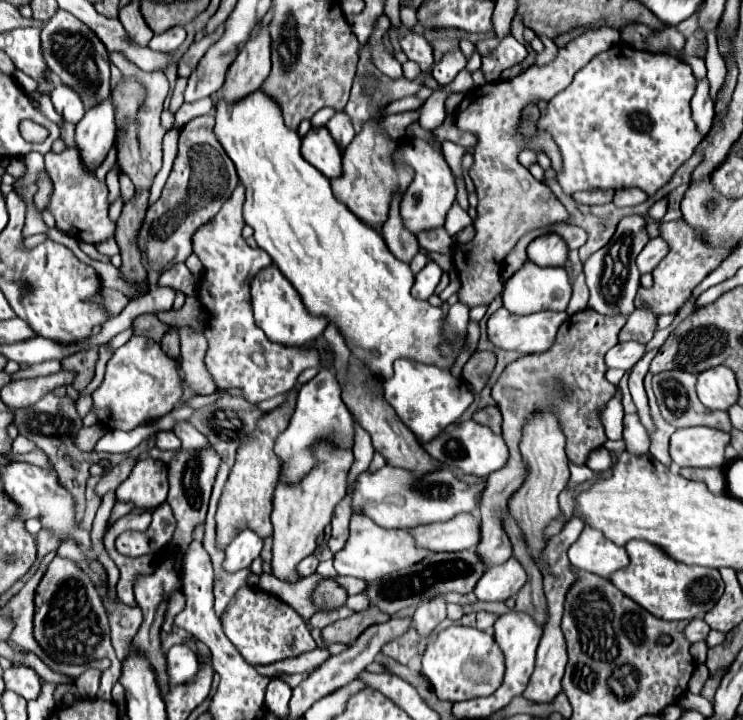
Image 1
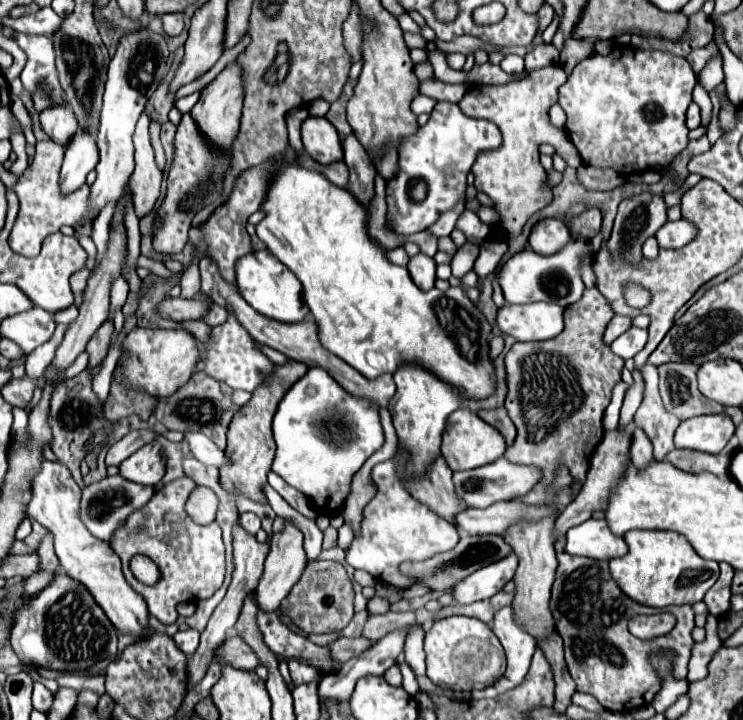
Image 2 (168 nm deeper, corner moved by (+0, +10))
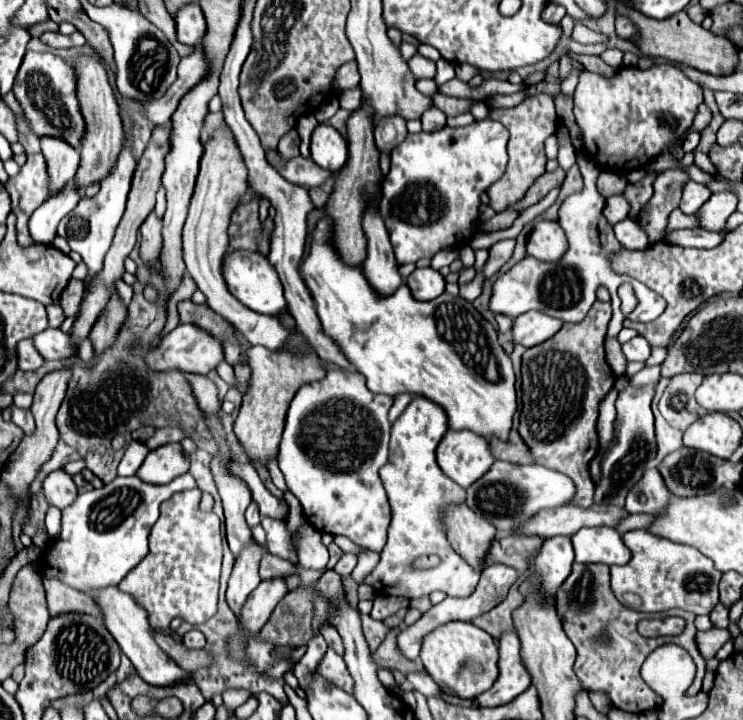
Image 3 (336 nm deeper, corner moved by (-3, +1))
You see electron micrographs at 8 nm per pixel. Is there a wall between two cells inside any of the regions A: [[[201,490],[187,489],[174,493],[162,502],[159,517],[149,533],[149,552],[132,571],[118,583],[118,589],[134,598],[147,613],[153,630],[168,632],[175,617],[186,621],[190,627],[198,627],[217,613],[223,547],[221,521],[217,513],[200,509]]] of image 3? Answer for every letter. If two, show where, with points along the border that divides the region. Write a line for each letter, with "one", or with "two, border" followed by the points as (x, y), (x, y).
A: one

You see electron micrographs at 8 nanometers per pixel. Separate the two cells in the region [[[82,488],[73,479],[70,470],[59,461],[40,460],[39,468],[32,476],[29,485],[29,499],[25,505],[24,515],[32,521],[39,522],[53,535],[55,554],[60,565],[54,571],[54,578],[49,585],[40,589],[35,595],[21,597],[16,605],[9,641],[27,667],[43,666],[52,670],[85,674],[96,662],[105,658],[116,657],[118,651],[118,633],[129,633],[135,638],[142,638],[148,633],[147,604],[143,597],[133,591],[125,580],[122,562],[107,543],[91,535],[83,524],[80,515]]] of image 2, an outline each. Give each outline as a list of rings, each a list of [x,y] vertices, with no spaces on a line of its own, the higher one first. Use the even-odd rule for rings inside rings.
[[[43,459],[40,460],[39,468],[32,476],[24,515],[32,521],[39,522],[53,535],[55,554],[62,570],[87,587],[113,626],[120,633],[129,633],[135,638],[142,638],[149,632],[147,618],[150,612],[147,604],[125,580],[122,562],[110,543],[92,536],[83,524],[80,515],[81,499],[82,488],[77,485],[70,470],[59,461],[50,462]]]
[[[60,565],[54,572],[53,580],[50,580],[49,585],[40,589],[40,592],[29,597],[21,597],[10,619],[12,627],[10,627],[9,641],[13,650],[18,653],[19,658],[27,667],[36,665],[56,671],[85,674],[96,662],[119,655],[119,631],[108,620],[107,615],[103,613],[103,609],[99,607],[84,584],[68,576]]]

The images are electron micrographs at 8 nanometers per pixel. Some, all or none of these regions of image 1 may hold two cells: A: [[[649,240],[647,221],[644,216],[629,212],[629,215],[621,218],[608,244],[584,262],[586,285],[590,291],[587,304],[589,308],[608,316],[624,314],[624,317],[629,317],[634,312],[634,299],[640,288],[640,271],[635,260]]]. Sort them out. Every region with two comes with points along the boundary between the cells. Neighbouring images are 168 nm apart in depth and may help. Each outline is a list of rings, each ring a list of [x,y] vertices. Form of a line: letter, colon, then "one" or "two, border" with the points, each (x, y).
A: one

